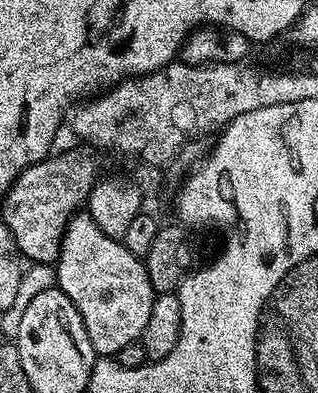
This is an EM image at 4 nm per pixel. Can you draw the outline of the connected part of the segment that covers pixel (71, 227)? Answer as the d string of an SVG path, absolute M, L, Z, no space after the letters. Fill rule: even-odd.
M85 210L72 215L66 223L62 249L56 261L56 284L72 298L99 357L117 357L124 346L141 341L156 295L146 265L133 256L121 240L108 238Z

